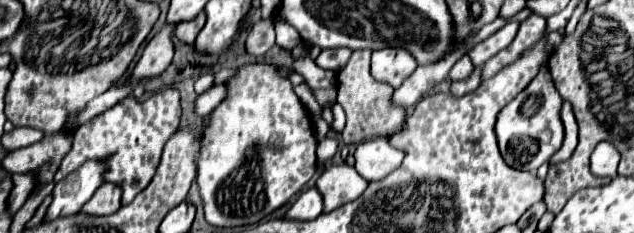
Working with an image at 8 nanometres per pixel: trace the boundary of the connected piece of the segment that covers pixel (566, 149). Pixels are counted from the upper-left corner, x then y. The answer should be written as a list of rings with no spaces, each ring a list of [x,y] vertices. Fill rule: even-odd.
[[[563,103],[563,109],[561,109],[561,119],[563,119],[563,125],[565,125],[565,141],[561,145],[561,149],[551,157],[551,165],[557,165],[557,163],[563,163],[567,161],[575,147],[577,147],[577,121],[573,117],[573,111],[571,111],[571,103]]]

